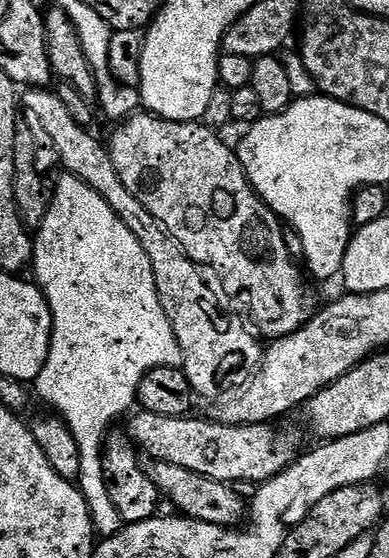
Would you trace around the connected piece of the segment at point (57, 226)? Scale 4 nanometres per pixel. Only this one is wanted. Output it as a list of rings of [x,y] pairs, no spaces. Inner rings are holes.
[[[62,174],[55,186],[54,192],[50,196],[50,209],[46,212],[46,217],[41,228],[37,229],[33,237],[34,259],[32,261],[33,279],[46,296],[46,301],[52,314],[52,334],[50,335],[50,349],[46,364],[40,370],[36,381],[38,387],[38,396],[46,404],[51,404],[53,411],[61,417],[63,423],[70,428],[72,438],[76,440],[76,446],[79,447],[80,454],[80,472],[76,481],[76,487],[81,492],[82,497],[86,499],[86,505],[90,511],[90,520],[94,523],[95,533],[99,537],[115,536],[121,532],[124,525],[120,518],[120,513],[116,511],[116,506],[112,506],[112,498],[108,495],[108,486],[104,478],[104,468],[102,466],[102,449],[104,439],[108,434],[106,428],[106,404],[134,404],[138,398],[138,387],[144,378],[144,374],[151,368],[176,368],[181,365],[182,351],[176,342],[176,334],[172,330],[172,322],[164,314],[164,306],[160,306],[160,298],[156,294],[156,278],[152,278],[152,265],[148,260],[148,255],[144,254],[144,249],[140,242],[133,236],[132,232],[124,226],[124,222],[113,213],[111,206],[92,188],[86,185],[80,178],[69,174]],[[82,388],[82,396],[74,396]]]

